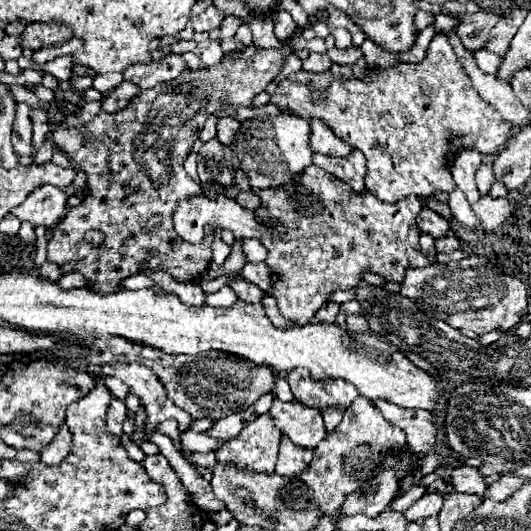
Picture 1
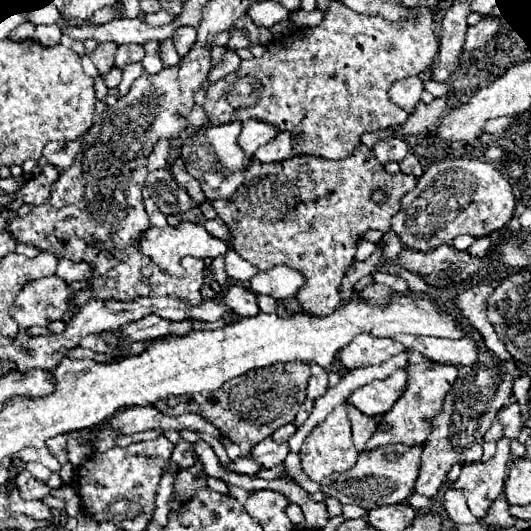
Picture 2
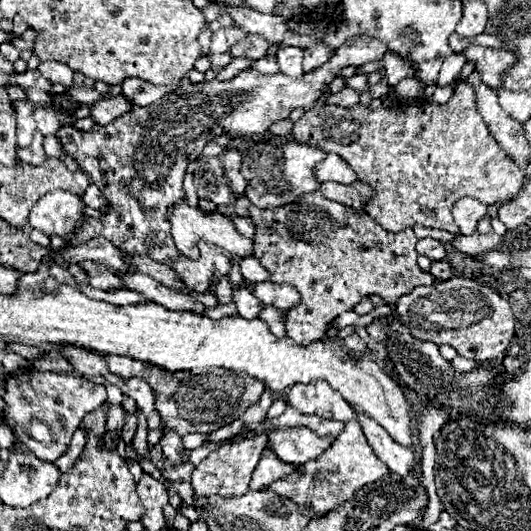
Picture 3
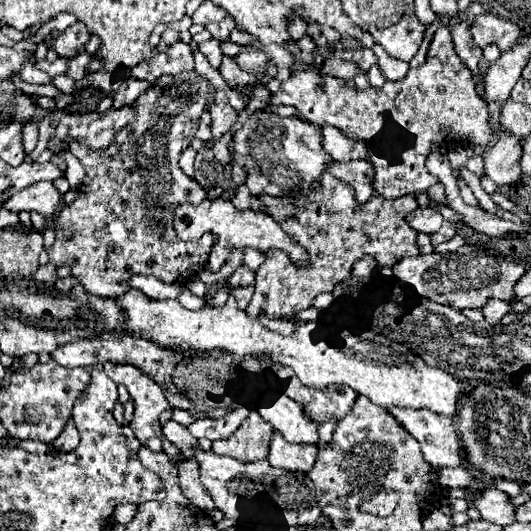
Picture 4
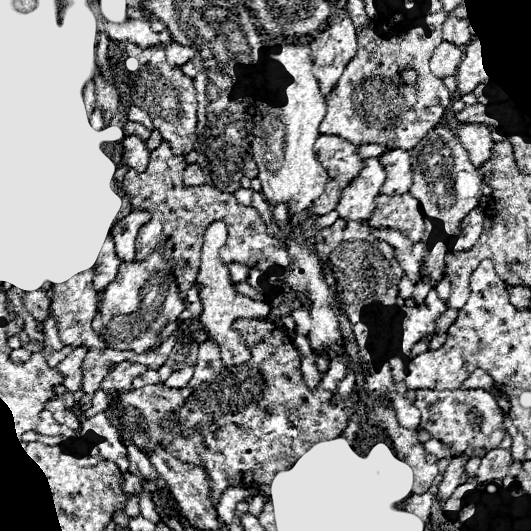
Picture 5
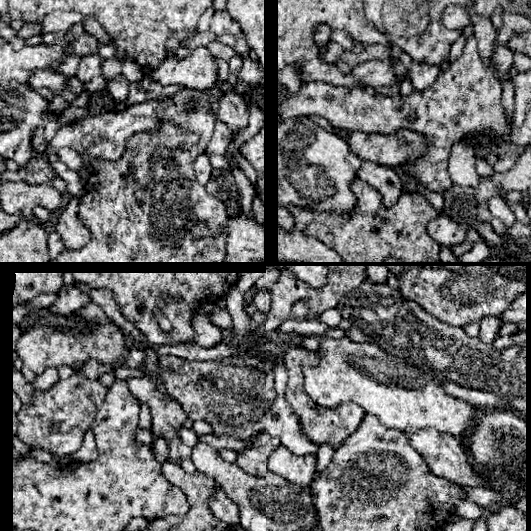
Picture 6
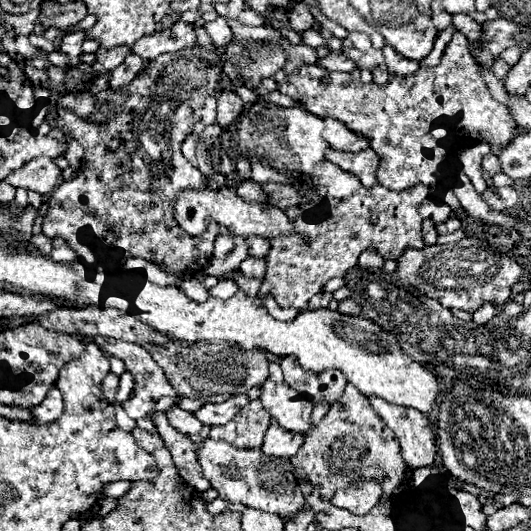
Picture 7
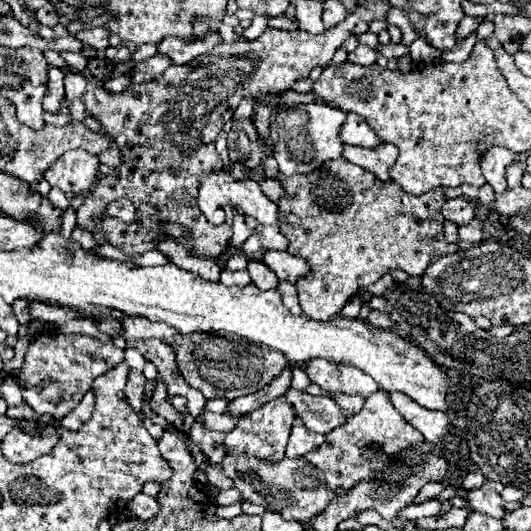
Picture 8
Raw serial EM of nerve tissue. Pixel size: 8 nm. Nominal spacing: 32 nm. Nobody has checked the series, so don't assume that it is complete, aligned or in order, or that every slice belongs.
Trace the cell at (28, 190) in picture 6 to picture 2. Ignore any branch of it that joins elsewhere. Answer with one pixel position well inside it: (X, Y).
(40, 304)

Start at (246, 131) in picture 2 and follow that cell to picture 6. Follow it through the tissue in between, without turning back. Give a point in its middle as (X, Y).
(391, 150)

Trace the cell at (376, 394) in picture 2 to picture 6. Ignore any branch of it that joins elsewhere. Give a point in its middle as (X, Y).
(282, 422)

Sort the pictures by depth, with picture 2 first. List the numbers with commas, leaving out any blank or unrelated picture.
2, 3, 8, 1, 7, 4, 5, 6

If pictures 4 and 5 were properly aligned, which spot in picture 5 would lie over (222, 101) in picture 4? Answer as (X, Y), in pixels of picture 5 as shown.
(115, 379)

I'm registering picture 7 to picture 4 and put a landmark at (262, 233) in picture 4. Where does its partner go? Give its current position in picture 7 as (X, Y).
(270, 223)

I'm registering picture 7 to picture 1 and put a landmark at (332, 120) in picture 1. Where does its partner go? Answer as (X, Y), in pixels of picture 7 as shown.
(346, 118)

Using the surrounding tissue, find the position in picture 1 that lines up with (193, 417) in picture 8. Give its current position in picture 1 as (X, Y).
(182, 440)

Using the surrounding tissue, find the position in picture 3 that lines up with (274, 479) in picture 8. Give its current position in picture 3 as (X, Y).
(237, 511)

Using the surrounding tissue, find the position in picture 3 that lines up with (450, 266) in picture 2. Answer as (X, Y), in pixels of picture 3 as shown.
(425, 369)

